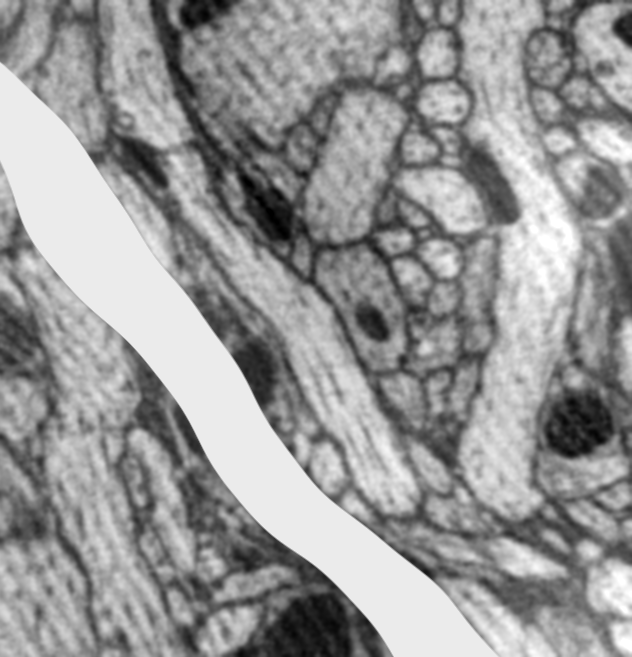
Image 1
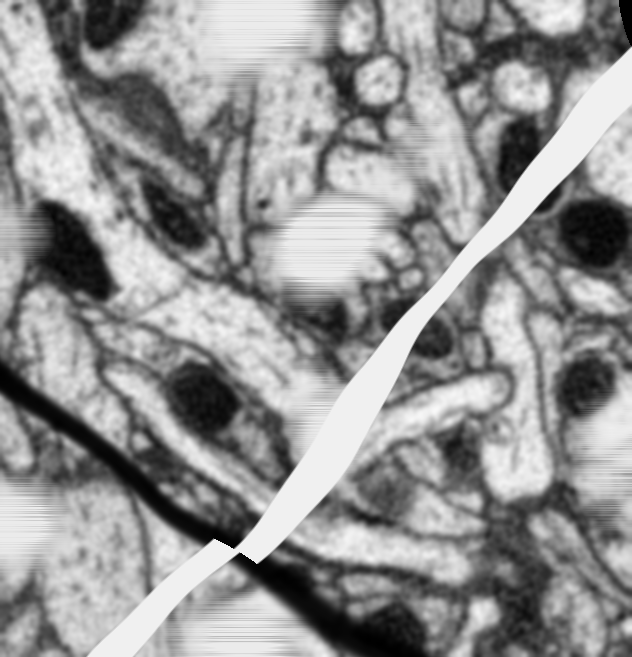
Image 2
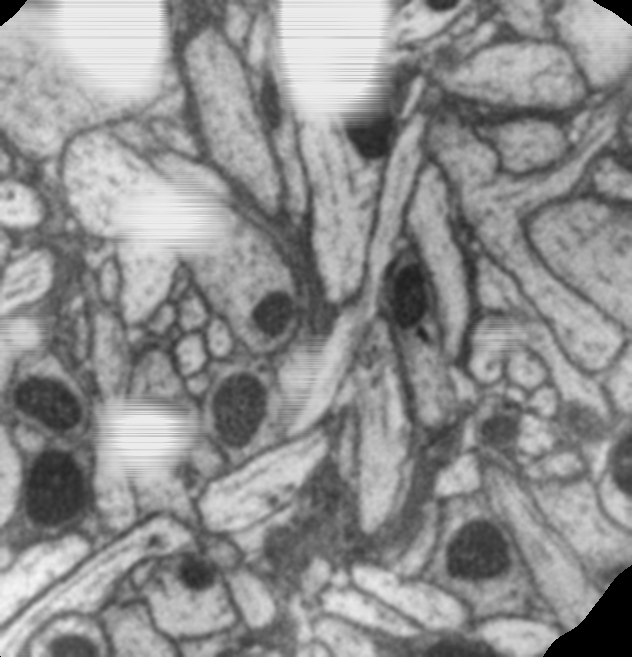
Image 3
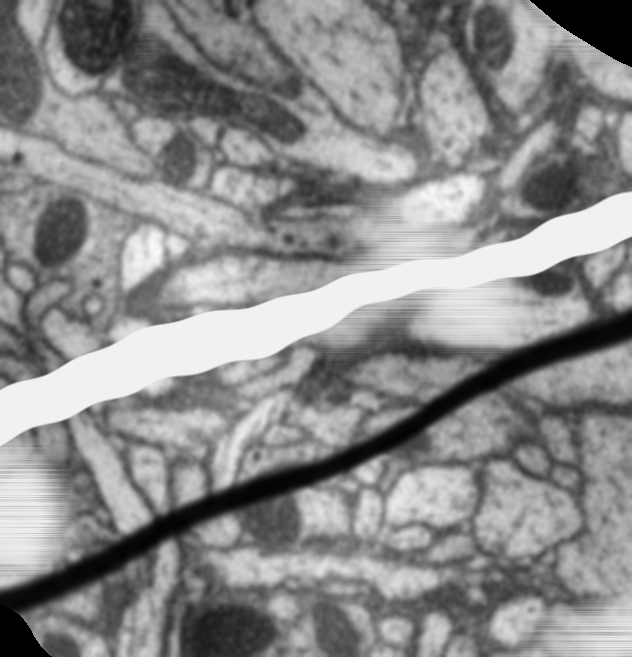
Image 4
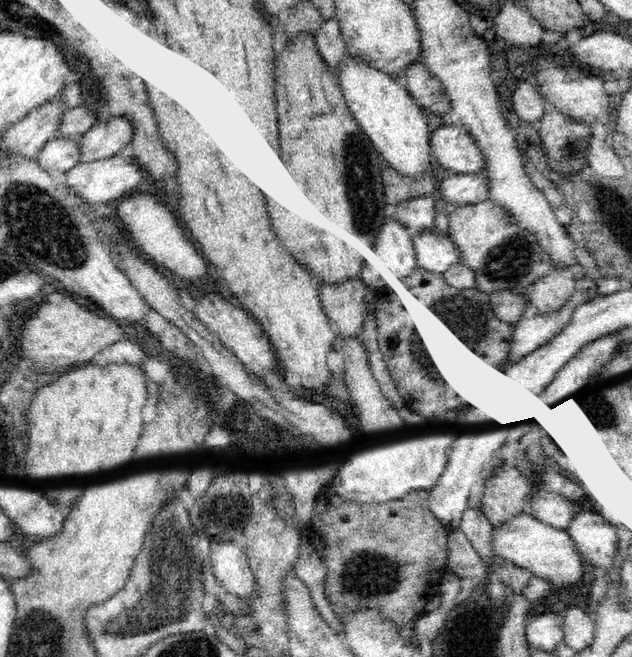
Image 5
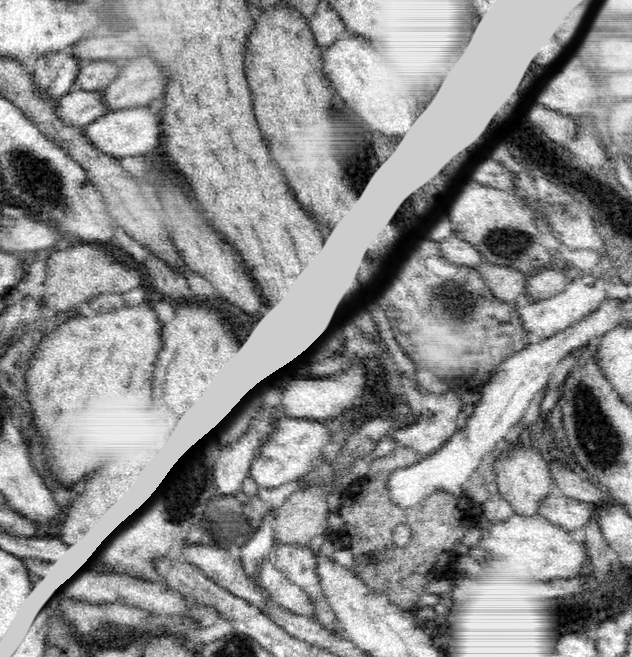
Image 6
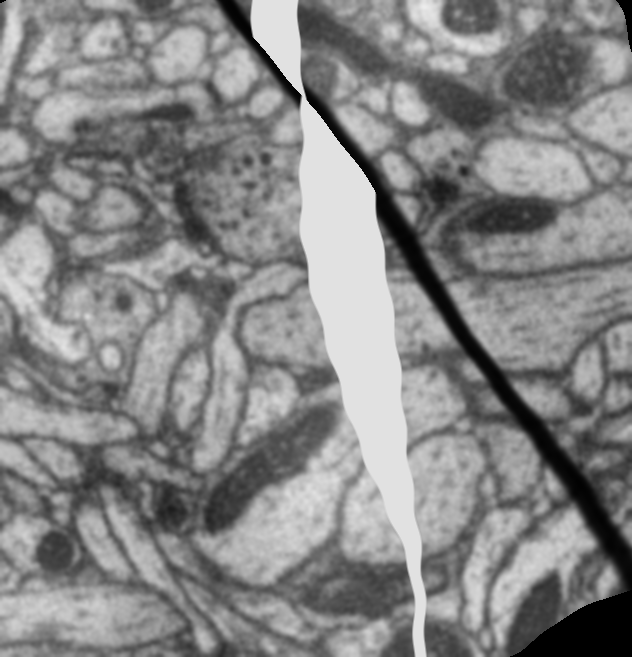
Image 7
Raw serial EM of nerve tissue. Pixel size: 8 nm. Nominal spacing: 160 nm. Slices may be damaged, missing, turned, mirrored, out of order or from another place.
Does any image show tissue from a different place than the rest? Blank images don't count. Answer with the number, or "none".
none

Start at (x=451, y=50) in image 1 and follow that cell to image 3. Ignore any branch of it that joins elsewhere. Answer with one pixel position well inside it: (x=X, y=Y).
(x=16, y=207)

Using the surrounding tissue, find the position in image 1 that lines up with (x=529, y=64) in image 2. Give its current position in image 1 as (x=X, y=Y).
(x=608, y=111)

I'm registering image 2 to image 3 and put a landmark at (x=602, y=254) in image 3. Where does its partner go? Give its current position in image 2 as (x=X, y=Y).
(x=91, y=493)

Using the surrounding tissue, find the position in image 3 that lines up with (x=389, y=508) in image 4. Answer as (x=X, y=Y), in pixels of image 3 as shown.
(x=134, y=299)

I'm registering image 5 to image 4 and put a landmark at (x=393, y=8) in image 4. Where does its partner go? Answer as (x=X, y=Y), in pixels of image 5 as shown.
(x=11, y=446)

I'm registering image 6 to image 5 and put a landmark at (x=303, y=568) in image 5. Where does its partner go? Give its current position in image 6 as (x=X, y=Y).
(x=316, y=570)

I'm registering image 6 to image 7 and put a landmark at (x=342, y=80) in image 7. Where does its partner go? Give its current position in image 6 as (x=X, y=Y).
(x=553, y=193)

